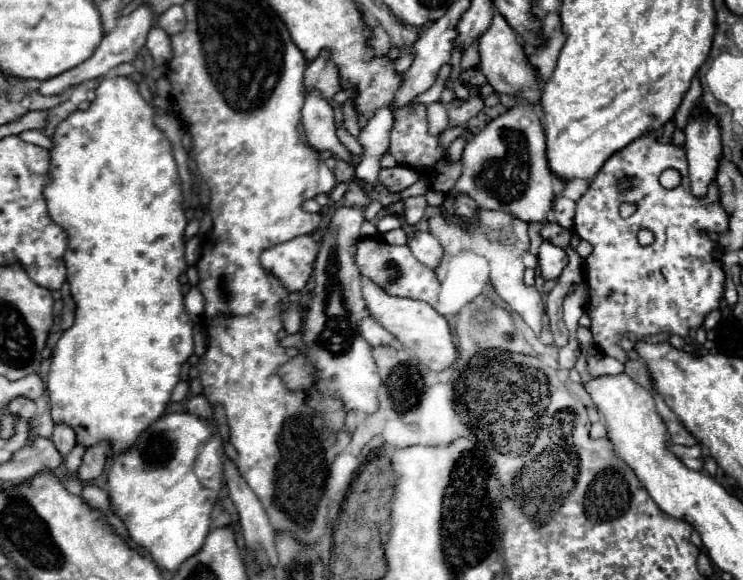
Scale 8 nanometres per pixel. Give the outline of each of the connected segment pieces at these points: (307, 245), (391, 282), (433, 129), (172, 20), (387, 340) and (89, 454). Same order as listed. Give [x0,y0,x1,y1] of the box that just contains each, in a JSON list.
[[261,236,321,292],[355,238,439,306],[427,104,447,134],[157,6,185,36],[359,316,393,346],[77,444,109,482]]

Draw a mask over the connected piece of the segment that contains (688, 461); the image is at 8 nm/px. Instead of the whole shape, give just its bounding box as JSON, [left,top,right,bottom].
[671,444,703,470]

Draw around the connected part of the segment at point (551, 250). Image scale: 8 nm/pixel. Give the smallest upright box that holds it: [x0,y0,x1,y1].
[539,240,567,280]

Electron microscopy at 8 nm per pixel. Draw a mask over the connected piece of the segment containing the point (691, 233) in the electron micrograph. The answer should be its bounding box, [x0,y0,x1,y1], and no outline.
[575,134,727,362]

